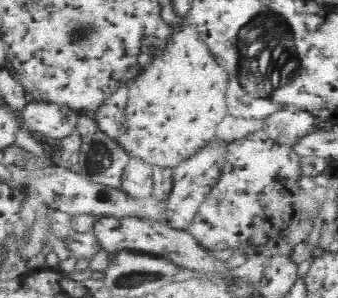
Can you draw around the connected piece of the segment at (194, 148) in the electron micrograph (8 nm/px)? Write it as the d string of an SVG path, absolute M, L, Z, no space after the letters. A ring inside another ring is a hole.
M184 26L170 38L171 42L160 53L150 56L146 68L133 80L126 118L115 136L113 146L129 155L129 160L147 163L154 167L176 167L195 156L200 148L210 145L222 132L230 127L228 100L226 99L227 77L201 43L197 42L191 26Z

